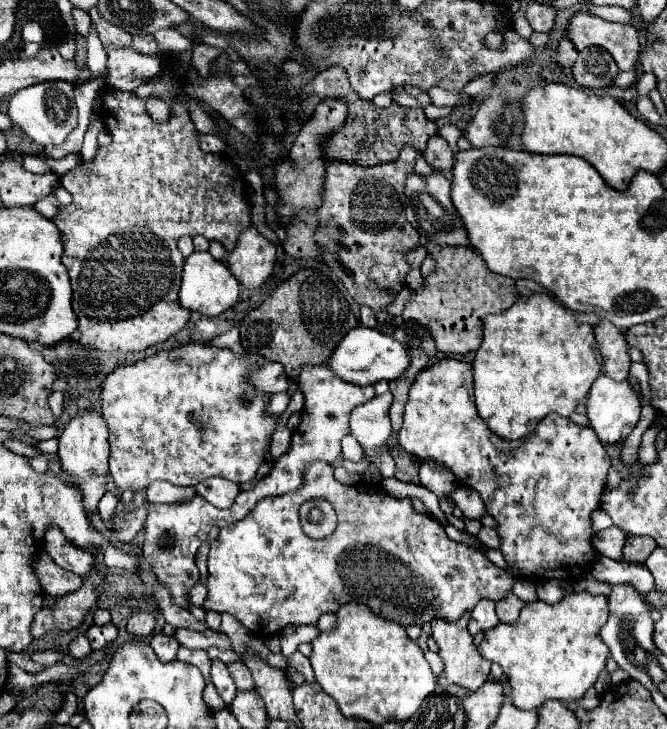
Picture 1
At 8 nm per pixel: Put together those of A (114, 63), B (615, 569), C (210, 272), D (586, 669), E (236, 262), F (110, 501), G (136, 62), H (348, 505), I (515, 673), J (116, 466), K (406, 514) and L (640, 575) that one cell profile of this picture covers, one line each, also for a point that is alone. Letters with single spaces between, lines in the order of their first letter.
A G
B L
C
D I
E
F
H K
J

